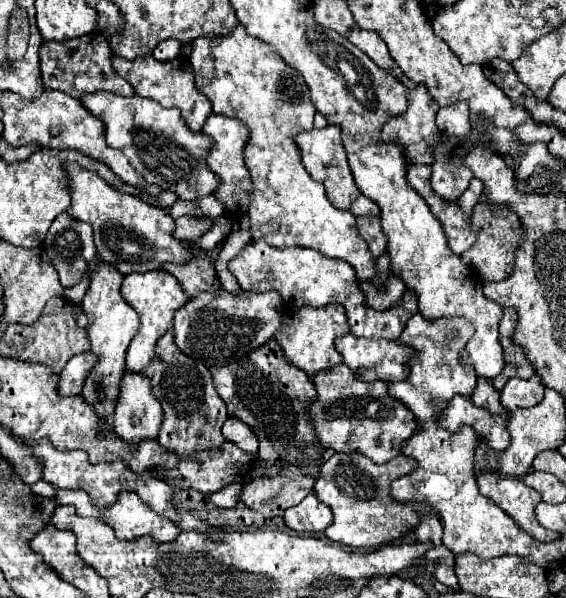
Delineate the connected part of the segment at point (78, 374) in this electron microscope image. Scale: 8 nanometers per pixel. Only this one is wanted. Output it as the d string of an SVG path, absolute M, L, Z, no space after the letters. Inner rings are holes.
M79 353L75 355L65 369L61 371L59 379L59 393L61 395L79 395L89 371L95 367L97 357L93 353Z

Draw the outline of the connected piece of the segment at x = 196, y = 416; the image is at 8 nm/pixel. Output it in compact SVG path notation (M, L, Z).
M171 329L157 341L155 357L143 369L141 375L151 379L153 395L163 405L165 419L161 423L157 441L165 449L181 457L189 457L195 451L219 449L225 443L225 437L221 435L221 427L227 419L227 409L223 407L223 401L219 399L213 387L211 373L203 363L199 363L199 371L195 371L195 361L187 359L187 355L177 351L171 337Z

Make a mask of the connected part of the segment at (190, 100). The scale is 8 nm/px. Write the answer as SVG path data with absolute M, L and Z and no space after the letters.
M113 55L113 67L123 79L127 79L135 87L137 95L159 101L165 107L177 107L179 111L183 111L183 119L191 131L201 131L205 119L211 115L211 103L205 99L205 95L201 95L197 91L191 63L183 55L179 55L173 61L165 61L165 63L157 61L153 55L135 57L133 61L127 61L127 59Z

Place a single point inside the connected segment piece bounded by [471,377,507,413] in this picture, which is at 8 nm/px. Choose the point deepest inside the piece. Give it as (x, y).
(485, 395)

